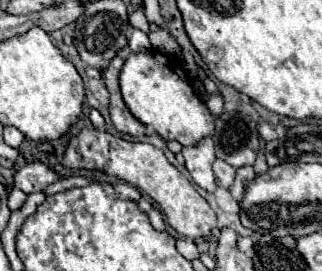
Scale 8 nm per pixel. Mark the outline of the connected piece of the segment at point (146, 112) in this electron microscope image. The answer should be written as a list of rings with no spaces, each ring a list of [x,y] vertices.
[[[161,51],[131,53],[121,69],[119,83],[121,95],[135,119],[151,127],[165,141],[179,141],[183,147],[191,147],[201,139],[213,135],[217,117],[201,99],[197,99],[183,67],[173,63]]]

